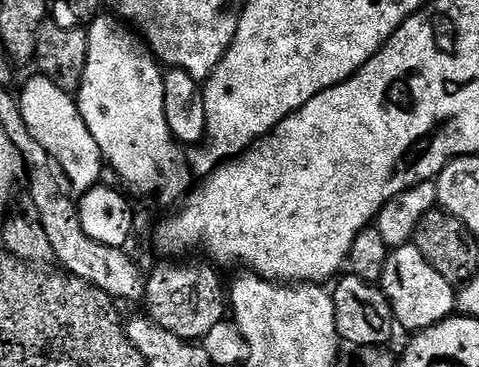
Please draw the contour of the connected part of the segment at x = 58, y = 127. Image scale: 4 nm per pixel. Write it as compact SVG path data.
M39 73L33 75L33 79L18 91L22 117L26 117L26 125L34 141L42 149L46 149L49 160L54 161L62 175L64 170L63 178L68 178L78 190L84 191L87 187L94 186L100 175L100 150L92 134L86 129L86 121L82 121L82 113L75 98L69 92L58 89L58 85L54 85L54 81L46 76Z

